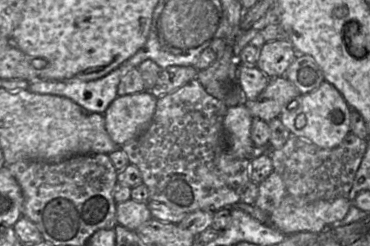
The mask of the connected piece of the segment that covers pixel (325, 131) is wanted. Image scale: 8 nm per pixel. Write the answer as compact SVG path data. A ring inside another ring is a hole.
M323 81L320 86L306 94L296 98L297 108L289 110L283 108L278 116L283 125L295 136L303 138L316 146L324 149L337 147L350 133L351 108L340 94L340 92L329 82ZM300 115L306 117L306 124L302 128L296 128L295 120Z

